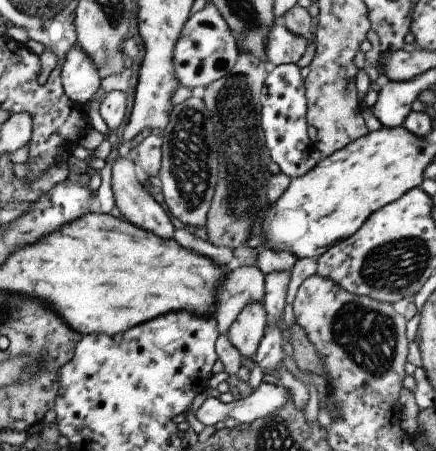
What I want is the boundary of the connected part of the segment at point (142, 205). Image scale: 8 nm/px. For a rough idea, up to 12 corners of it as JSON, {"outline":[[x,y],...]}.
{"outline":[[128,157],[111,167],[115,206],[126,222],[172,240],[166,211],[146,193]]}

